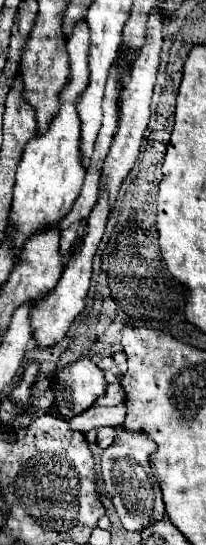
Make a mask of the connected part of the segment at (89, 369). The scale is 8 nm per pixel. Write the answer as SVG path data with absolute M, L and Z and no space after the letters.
M80 358L52 378L50 390L56 398L58 412L64 418L72 418L96 404L106 392L106 380L102 370L90 358Z

